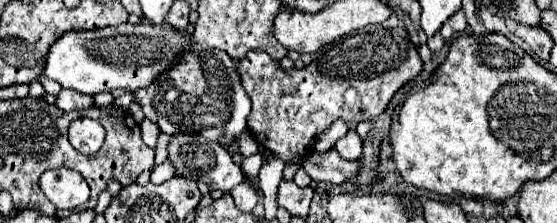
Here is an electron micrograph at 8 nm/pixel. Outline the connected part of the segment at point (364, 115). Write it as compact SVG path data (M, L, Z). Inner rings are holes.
M373 25L357 33L357 37L345 37L301 71L281 69L263 51L249 51L245 61L239 61L237 71L253 101L247 127L265 149L289 163L295 155L305 155L319 133L335 119L343 119L355 129L359 121L369 121L383 113L395 91L415 79L421 69L423 61L403 25L395 29ZM341 57L347 61L341 61Z

